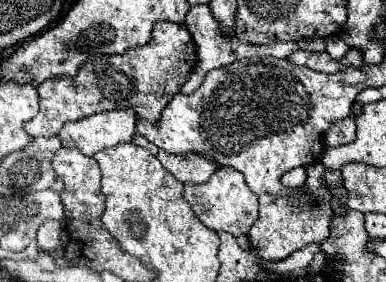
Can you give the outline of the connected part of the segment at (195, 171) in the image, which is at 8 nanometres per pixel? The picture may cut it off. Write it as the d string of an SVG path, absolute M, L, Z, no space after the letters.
M139 134L133 136L133 144L139 144L143 148L147 148L163 164L163 168L167 168L183 184L197 184L197 182L203 184L215 172L215 164L211 164L211 160L207 160L205 156L199 156L199 154L169 154L169 152L163 152L161 148L157 148L149 140L145 140L145 136L139 136Z

